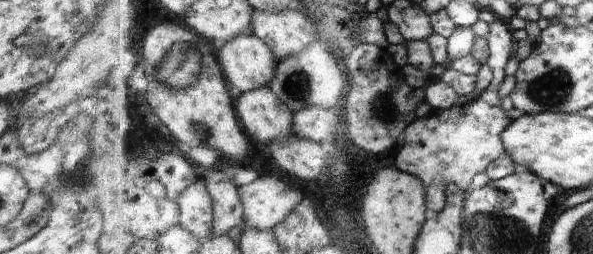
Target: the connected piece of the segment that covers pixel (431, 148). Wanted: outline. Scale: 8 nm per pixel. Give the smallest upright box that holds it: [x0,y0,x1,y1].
[395,19,517,218]

